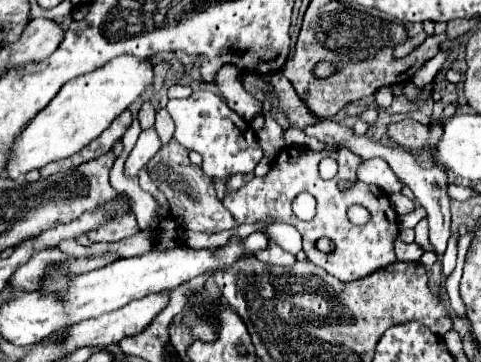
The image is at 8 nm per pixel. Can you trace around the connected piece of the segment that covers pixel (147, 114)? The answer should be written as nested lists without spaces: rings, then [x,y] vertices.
[[[150,101],[143,103],[139,113],[137,114],[138,120],[143,130],[154,127],[156,111]]]

